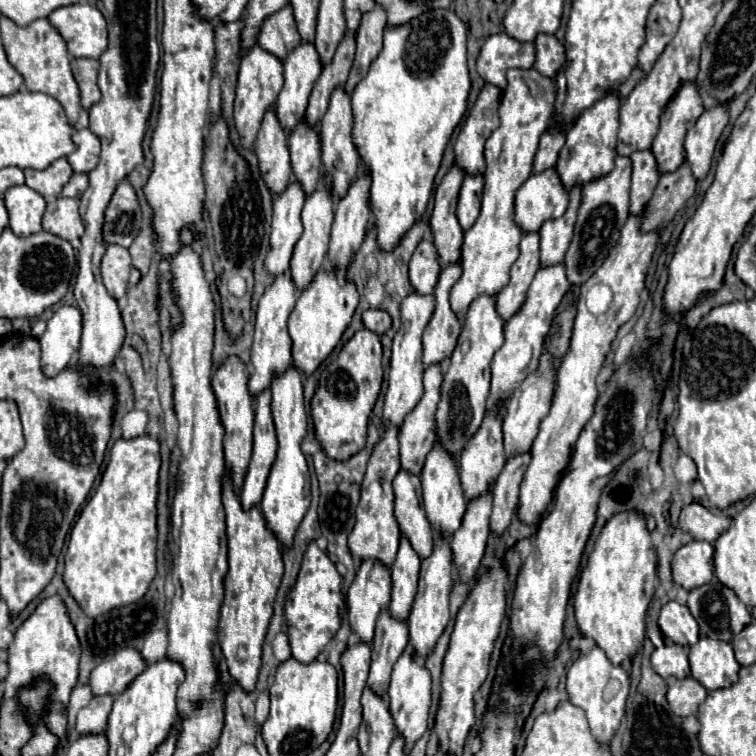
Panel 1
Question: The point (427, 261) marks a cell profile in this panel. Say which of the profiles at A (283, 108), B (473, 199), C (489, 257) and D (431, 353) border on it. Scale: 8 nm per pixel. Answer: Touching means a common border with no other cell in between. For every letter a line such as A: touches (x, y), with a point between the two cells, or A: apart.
A: apart
B: apart
C: apart
D: touches (437, 281)

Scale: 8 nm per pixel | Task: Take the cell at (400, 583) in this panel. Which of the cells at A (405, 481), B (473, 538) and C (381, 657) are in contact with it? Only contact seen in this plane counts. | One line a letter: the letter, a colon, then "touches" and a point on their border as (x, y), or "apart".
A: touches (411, 546)
B: apart
C: touches (394, 617)

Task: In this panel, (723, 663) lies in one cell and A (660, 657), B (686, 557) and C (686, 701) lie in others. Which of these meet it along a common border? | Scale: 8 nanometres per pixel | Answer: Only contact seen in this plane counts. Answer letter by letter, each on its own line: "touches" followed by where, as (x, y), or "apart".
A: touches (689, 661)
B: apart
C: touches (699, 682)

